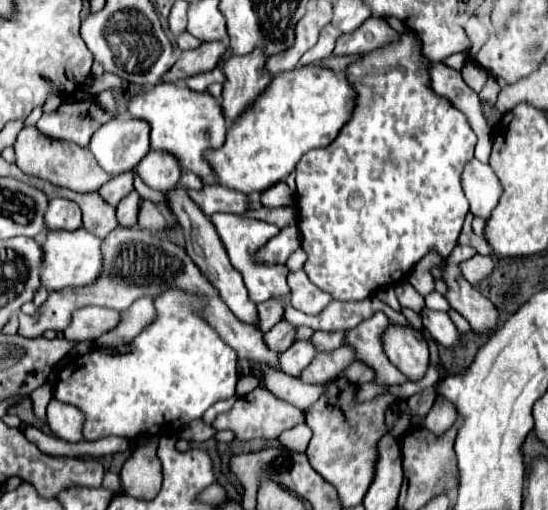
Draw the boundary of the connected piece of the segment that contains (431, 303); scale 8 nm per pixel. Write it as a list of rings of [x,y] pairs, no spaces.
[[[432,292],[426,296],[426,308],[430,310],[440,310],[440,312],[448,312],[450,310],[450,304],[446,302],[446,298],[438,292]]]

